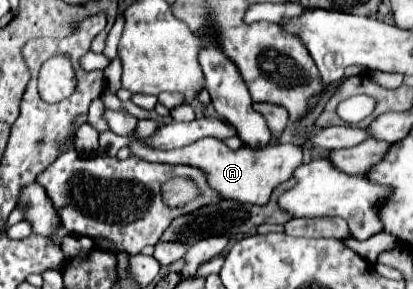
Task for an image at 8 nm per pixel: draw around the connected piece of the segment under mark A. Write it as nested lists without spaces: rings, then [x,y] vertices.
[[[139,139],[131,141],[133,155],[145,159],[145,161],[157,161],[157,163],[171,163],[171,165],[191,165],[197,167],[207,175],[207,185],[221,197],[221,199],[233,199],[239,203],[267,203],[269,195],[277,185],[287,181],[293,175],[293,169],[303,163],[301,147],[291,143],[267,145],[265,149],[249,149],[247,145],[241,145],[239,149],[231,151],[223,141],[219,139],[199,139],[183,149],[173,151],[159,151],[153,147],[143,145]]]

